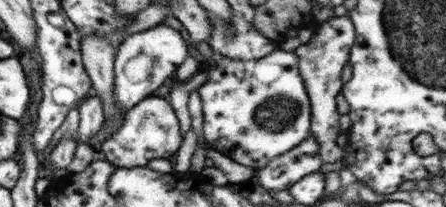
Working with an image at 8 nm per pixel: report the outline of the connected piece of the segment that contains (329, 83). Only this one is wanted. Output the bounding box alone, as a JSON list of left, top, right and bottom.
[295,16,355,164]

